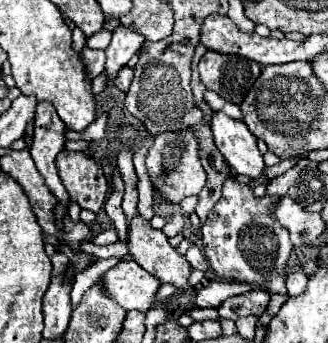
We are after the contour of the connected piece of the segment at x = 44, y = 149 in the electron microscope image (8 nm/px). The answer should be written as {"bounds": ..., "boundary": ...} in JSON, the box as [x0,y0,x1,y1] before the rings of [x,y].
{"bounds":[31,101,69,225],"boundary":[[[41,101],[35,111],[35,135],[31,145],[31,157],[37,165],[37,171],[43,175],[51,193],[59,199],[57,205],[57,225],[63,223],[63,215],[67,213],[69,193],[61,185],[61,179],[55,169],[55,157],[65,147],[65,123],[57,117],[57,111],[49,101]]]}

